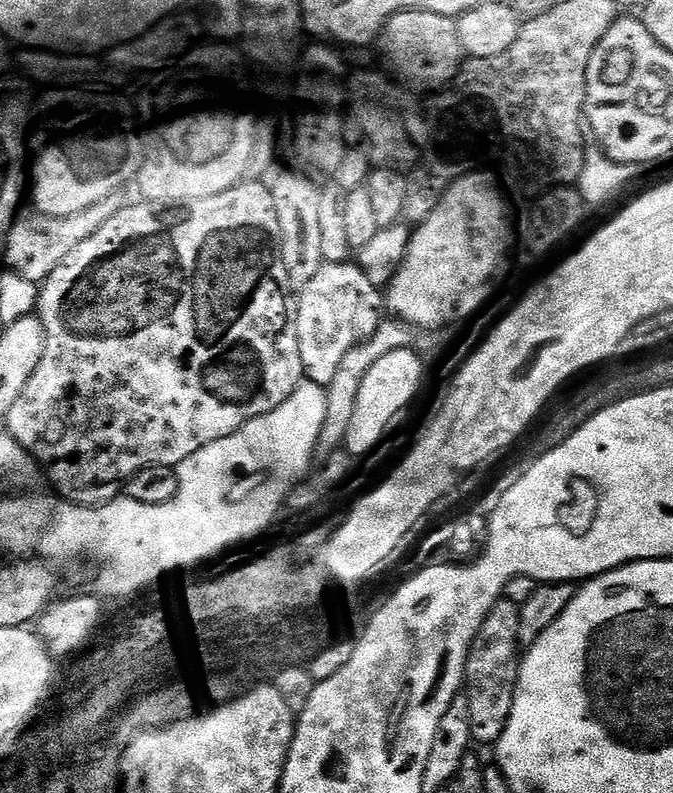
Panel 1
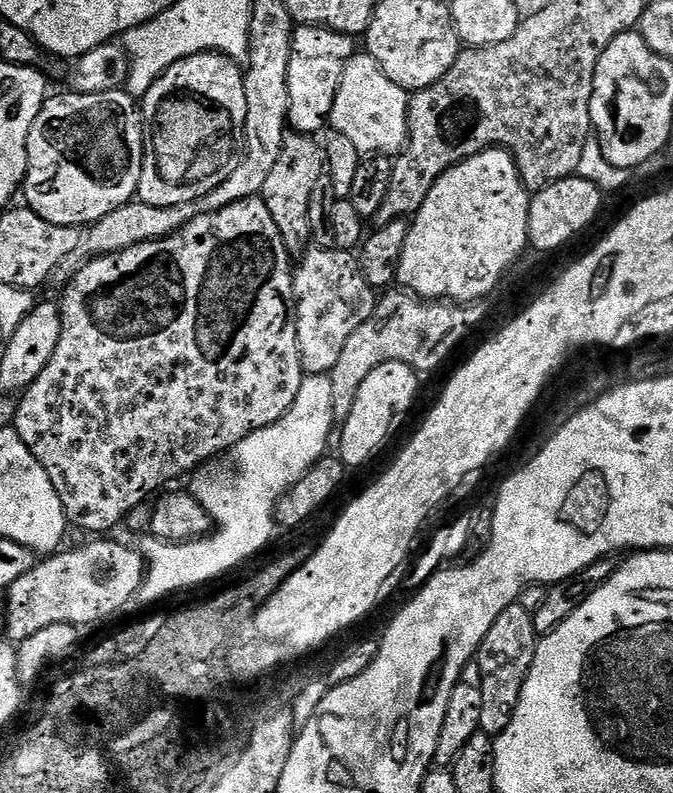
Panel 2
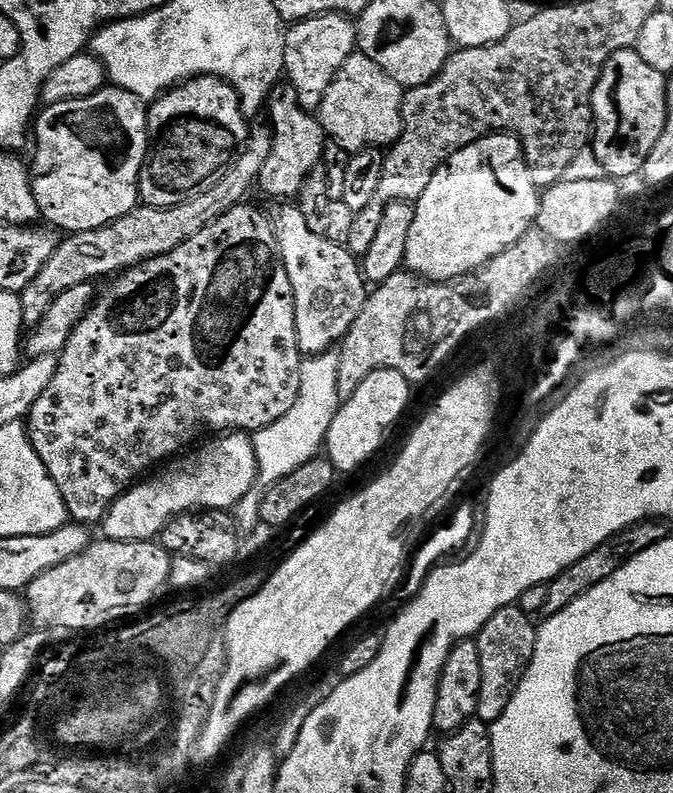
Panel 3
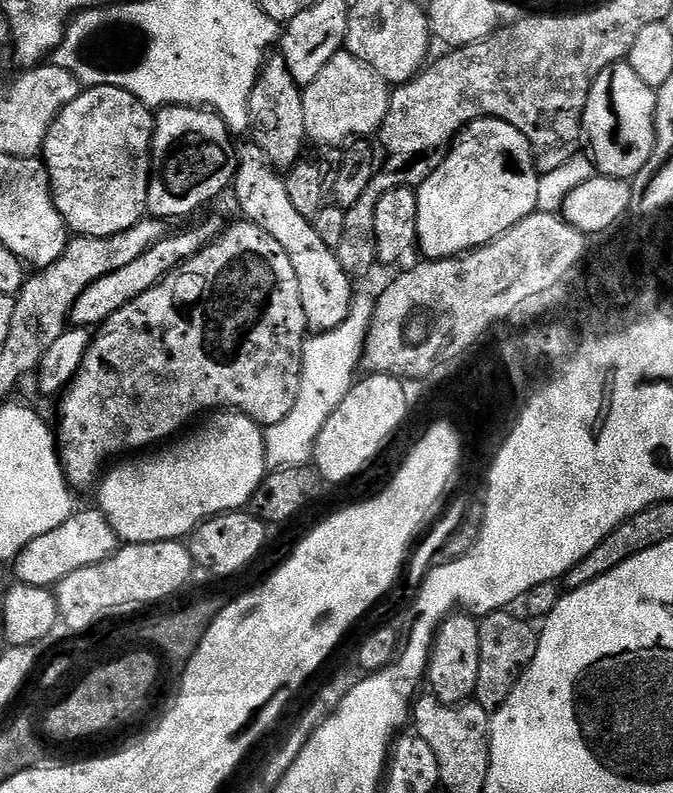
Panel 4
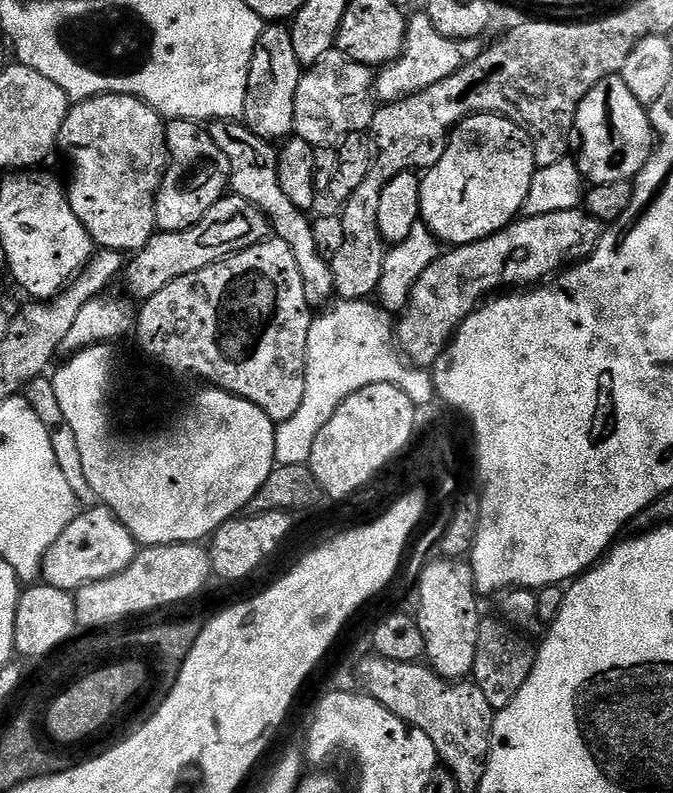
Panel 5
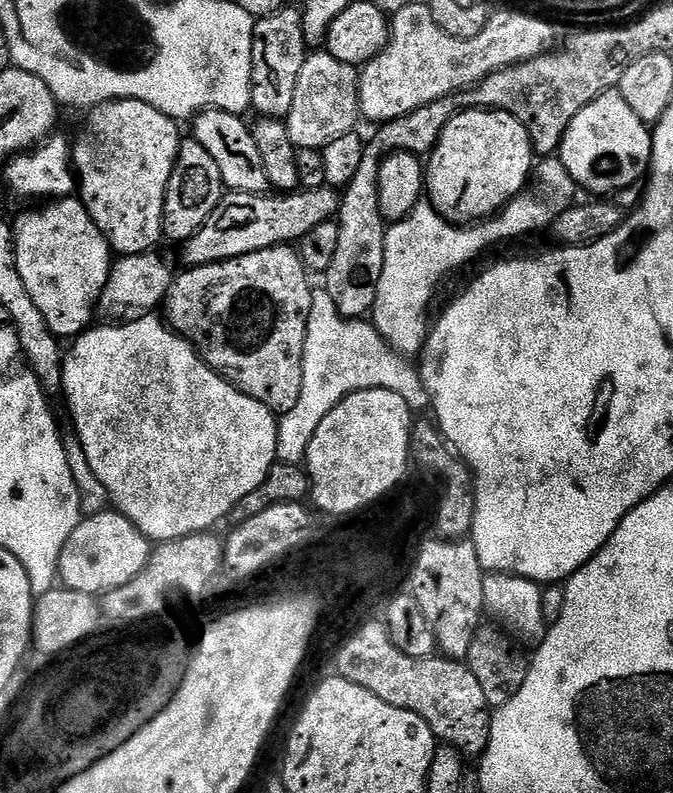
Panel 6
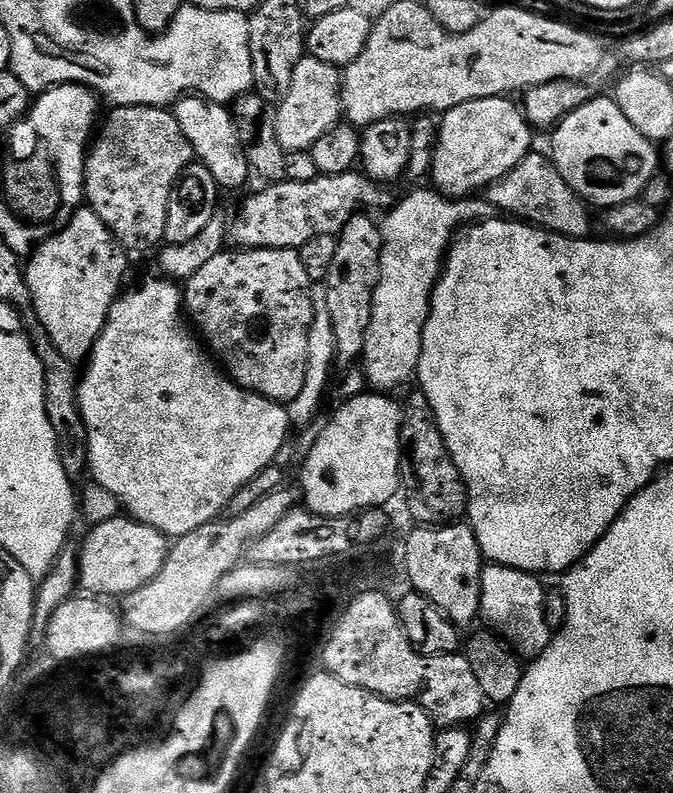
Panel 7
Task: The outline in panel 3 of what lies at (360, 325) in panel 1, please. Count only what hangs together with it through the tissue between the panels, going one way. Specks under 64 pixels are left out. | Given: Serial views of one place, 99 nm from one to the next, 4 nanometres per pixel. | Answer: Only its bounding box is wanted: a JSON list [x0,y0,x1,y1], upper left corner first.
[270,203,370,357]

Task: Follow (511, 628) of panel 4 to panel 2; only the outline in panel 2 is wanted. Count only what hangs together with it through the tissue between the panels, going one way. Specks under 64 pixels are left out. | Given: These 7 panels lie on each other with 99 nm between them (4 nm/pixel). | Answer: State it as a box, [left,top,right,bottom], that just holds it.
[476,602,538,736]

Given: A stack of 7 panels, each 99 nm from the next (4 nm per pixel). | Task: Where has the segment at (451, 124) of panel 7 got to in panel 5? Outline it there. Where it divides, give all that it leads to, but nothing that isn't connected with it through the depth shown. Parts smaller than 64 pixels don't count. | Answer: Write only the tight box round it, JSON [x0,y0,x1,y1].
[420,114,537,246]

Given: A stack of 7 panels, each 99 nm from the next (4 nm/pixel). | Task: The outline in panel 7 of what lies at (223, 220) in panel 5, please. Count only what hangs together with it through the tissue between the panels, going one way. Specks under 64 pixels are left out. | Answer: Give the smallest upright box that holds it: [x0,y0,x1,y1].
[227,170,393,250]

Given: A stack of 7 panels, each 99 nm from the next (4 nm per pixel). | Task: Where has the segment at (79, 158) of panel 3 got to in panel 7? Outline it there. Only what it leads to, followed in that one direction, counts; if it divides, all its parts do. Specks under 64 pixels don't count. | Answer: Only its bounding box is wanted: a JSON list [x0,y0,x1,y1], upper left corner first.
[84,106,194,254]

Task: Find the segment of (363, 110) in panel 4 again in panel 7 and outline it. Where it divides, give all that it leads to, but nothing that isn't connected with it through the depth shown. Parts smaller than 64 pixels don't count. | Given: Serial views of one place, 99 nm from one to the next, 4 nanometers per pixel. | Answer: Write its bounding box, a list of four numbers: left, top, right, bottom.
[275,55,344,153]

